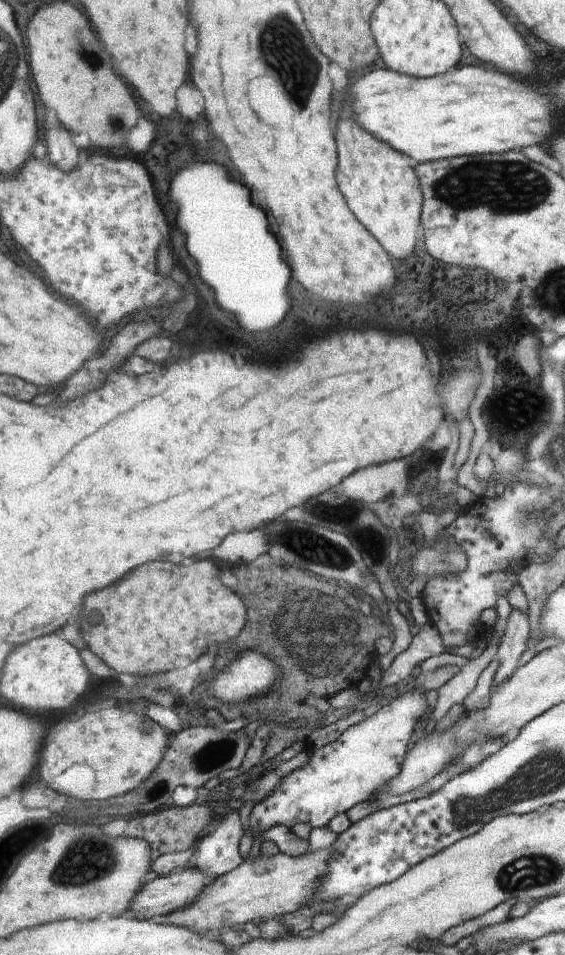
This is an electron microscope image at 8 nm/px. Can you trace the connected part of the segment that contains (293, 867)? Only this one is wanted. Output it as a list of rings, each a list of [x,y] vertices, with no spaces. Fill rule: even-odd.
[[[330,845],[297,857],[284,853],[271,856],[261,853],[252,860],[246,857],[234,870],[216,877],[190,907],[169,915],[168,922],[193,931],[216,933],[218,928],[228,929],[234,924],[296,912],[304,905],[310,906],[309,901],[317,894],[321,881],[328,874],[334,852],[335,846]]]

